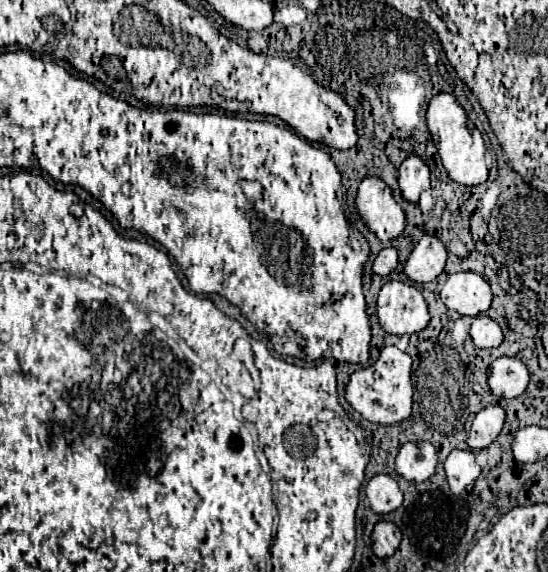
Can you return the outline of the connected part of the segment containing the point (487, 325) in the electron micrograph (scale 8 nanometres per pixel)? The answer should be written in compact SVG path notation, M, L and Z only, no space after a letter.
M477 316L469 332L477 348L497 348L503 342L501 326L493 318L487 318L487 316Z

